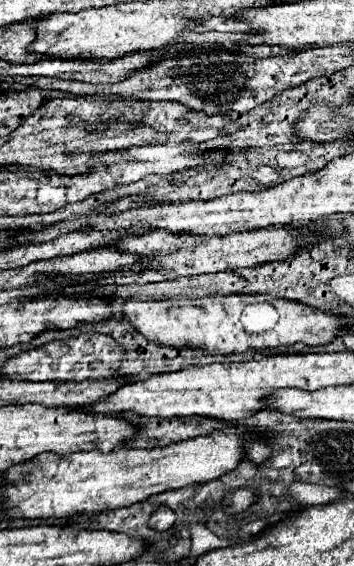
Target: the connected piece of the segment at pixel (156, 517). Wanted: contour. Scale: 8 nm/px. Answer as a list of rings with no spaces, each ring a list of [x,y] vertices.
[[[159,506],[149,516],[149,528],[153,530],[169,530],[173,524],[175,524],[175,512],[171,512],[171,508],[167,506]]]

